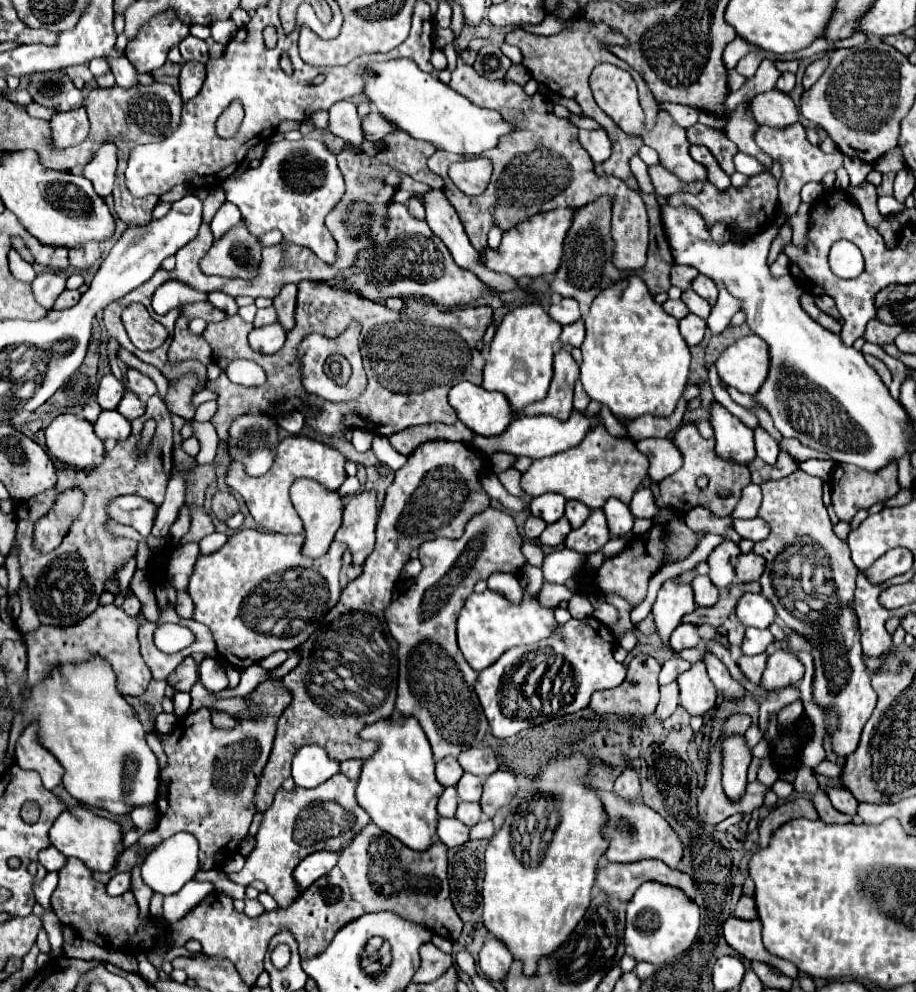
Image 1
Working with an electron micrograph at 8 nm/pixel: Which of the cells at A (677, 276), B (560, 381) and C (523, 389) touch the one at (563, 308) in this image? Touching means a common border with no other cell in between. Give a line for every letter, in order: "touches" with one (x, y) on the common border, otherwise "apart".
A: apart
B: apart
C: touches (553, 319)

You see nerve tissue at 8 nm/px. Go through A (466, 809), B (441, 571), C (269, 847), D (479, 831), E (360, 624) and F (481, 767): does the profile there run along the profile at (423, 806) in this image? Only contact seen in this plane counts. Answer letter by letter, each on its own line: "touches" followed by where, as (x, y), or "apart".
A: apart
B: touches (423, 732)
C: touches (359, 803)
D: apart
E: touches (371, 739)
F: apart

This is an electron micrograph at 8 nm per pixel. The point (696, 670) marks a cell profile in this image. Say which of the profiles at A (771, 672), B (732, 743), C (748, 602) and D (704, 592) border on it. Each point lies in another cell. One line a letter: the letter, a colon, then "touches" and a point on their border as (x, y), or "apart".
A: apart
B: apart
C: apart
D: apart

